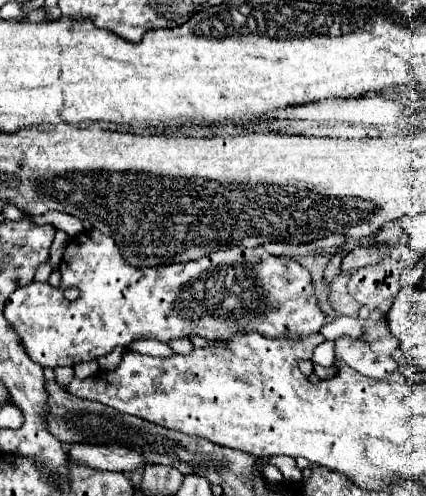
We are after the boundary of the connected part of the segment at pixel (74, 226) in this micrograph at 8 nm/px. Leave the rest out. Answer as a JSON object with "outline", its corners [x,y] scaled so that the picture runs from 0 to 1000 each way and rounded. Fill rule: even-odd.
{"outline":[[[108,427],[99,435],[75,435],[75,444],[85,452],[122,452],[131,456],[136,464],[150,464],[155,472],[174,476],[174,472],[188,472],[197,460],[192,460],[192,448],[178,444],[169,431],[146,431],[146,427]]]}

